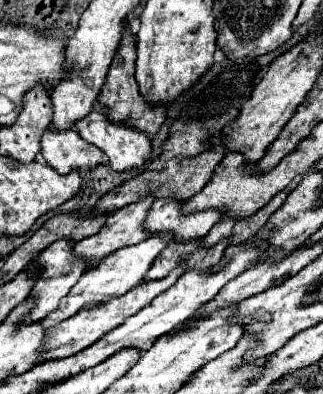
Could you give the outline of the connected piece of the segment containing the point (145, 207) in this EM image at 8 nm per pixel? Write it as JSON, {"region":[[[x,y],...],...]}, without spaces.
{"region":[[[144,197],[140,203],[132,203],[120,211],[114,211],[106,217],[104,227],[80,243],[74,245],[74,255],[84,259],[88,267],[96,267],[102,259],[120,247],[136,245],[148,239],[148,231],[144,231],[144,219],[152,207],[152,197]]]}

